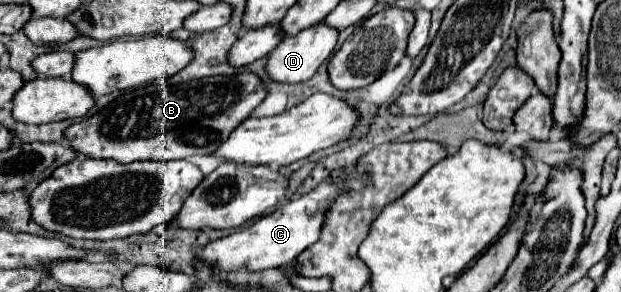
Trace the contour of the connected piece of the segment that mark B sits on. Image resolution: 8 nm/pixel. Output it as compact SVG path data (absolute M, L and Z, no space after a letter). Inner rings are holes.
M251 72L201 78L185 84L157 80L157 84L145 84L141 88L123 92L93 116L87 116L81 122L71 124L63 132L63 136L65 140L69 140L69 146L77 154L83 154L87 158L111 158L121 164L133 160L179 160L195 154L213 154L219 148L219 144L227 138L227 134L231 134L265 100L265 96L265 86Z

